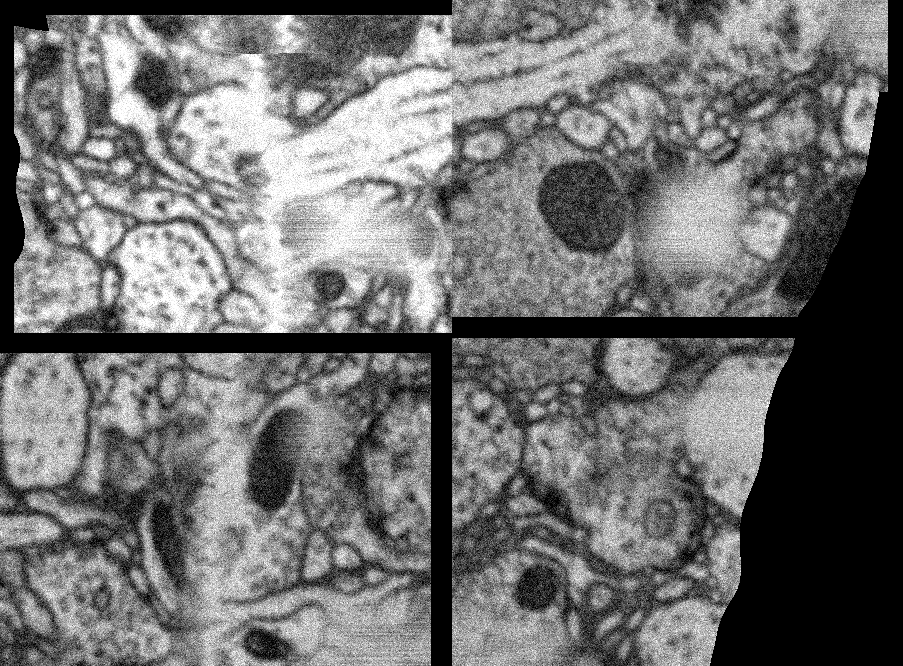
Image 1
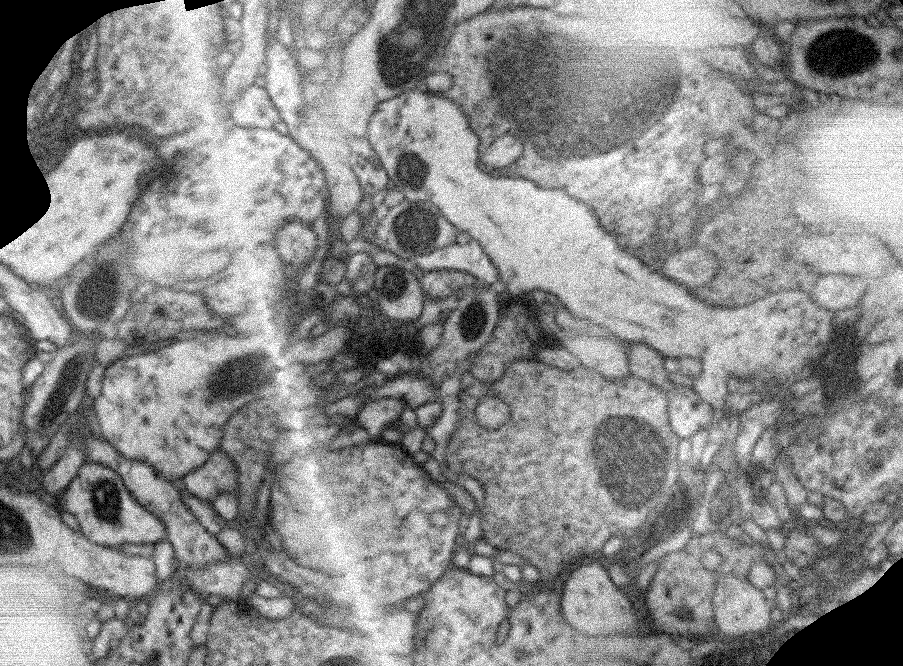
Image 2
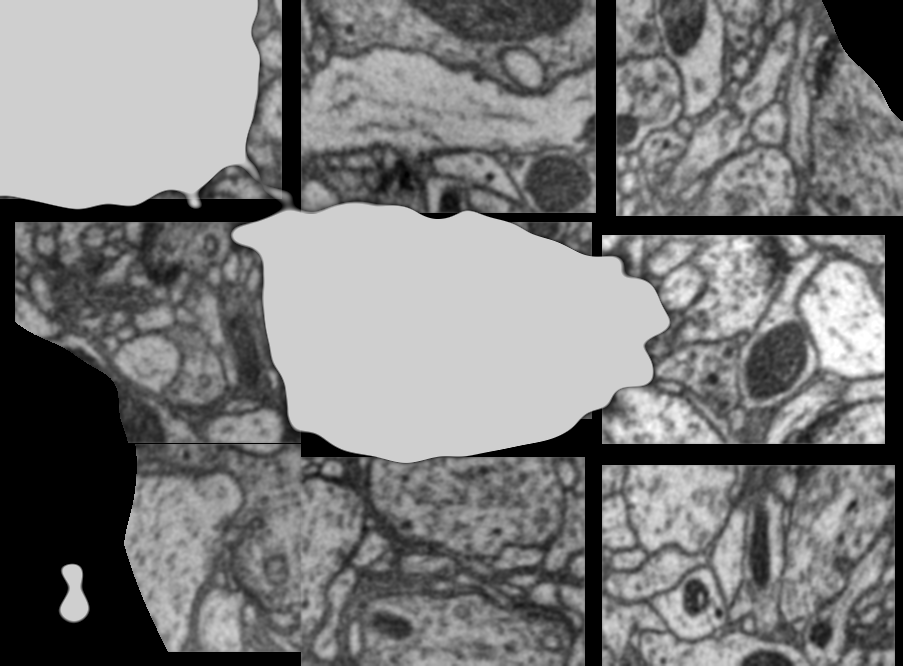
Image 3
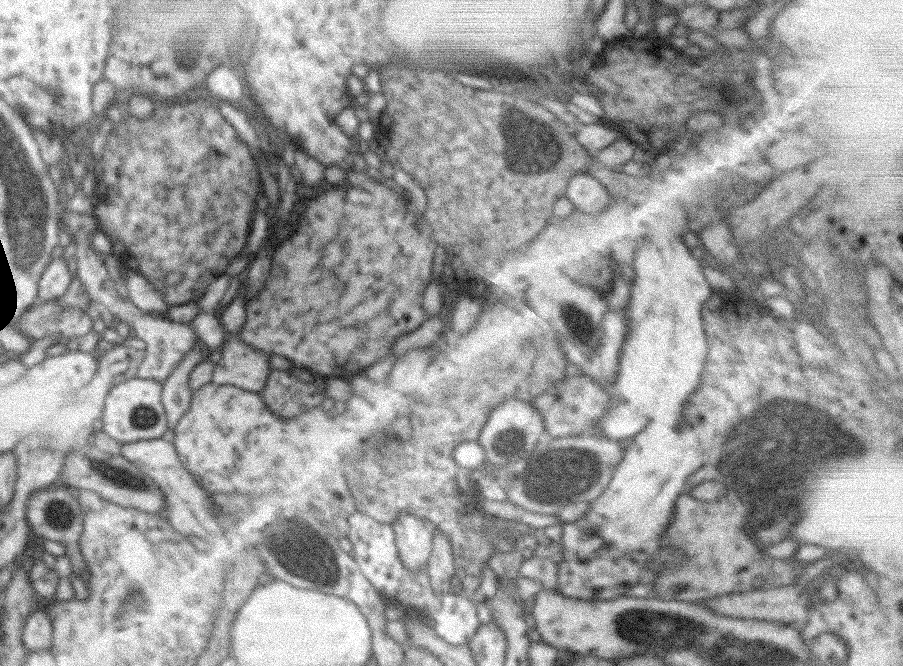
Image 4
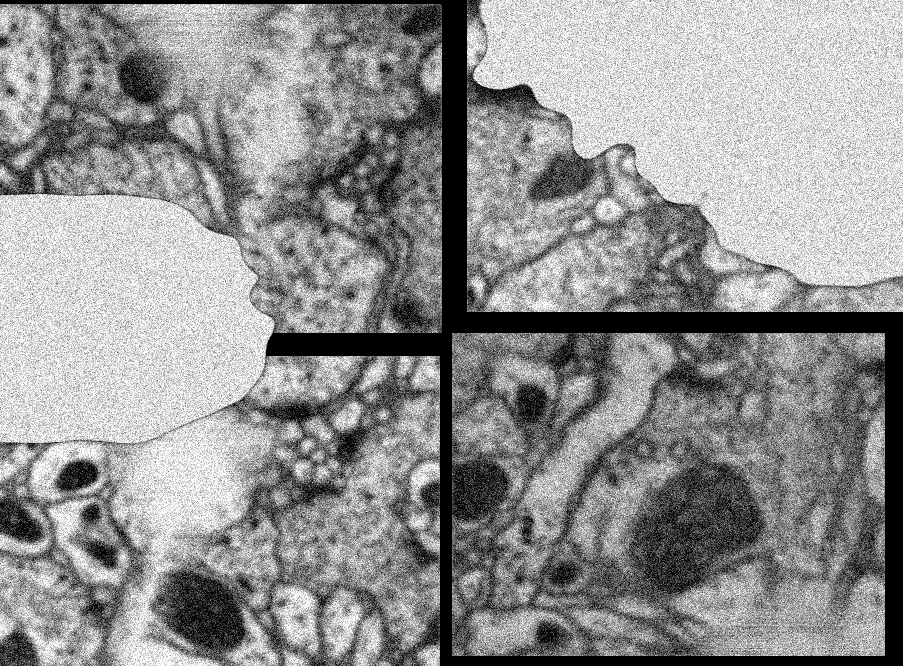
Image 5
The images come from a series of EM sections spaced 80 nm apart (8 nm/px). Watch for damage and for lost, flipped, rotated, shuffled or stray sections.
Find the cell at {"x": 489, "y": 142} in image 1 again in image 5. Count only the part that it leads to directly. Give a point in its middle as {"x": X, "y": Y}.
{"x": 608, "y": 211}

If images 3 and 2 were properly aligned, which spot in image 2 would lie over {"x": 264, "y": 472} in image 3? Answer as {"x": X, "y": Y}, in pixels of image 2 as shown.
{"x": 570, "y": 644}

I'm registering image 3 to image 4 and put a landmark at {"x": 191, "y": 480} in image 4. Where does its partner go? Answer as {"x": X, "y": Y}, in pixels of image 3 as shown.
{"x": 735, "y": 497}

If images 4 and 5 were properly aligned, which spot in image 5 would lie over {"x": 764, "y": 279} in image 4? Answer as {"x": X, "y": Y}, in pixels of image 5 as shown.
{"x": 734, "y": 355}

